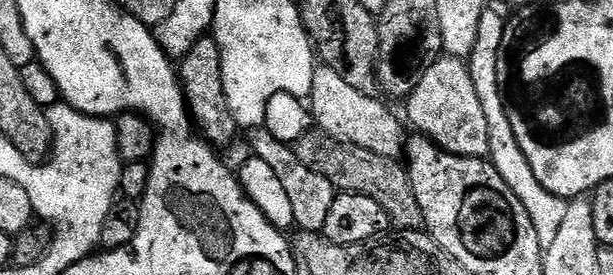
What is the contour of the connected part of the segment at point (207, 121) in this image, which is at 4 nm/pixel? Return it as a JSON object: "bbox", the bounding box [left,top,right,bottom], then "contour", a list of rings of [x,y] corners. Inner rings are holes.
{"bbox":[177,35,237,147],"contour":[[[204,35],[189,51],[189,55],[181,58],[177,65],[177,76],[183,86],[183,98],[187,101],[194,128],[203,140],[212,147],[229,144],[235,133],[237,134],[237,126],[233,111],[229,111],[225,83],[221,75],[221,51],[214,36]]]}

